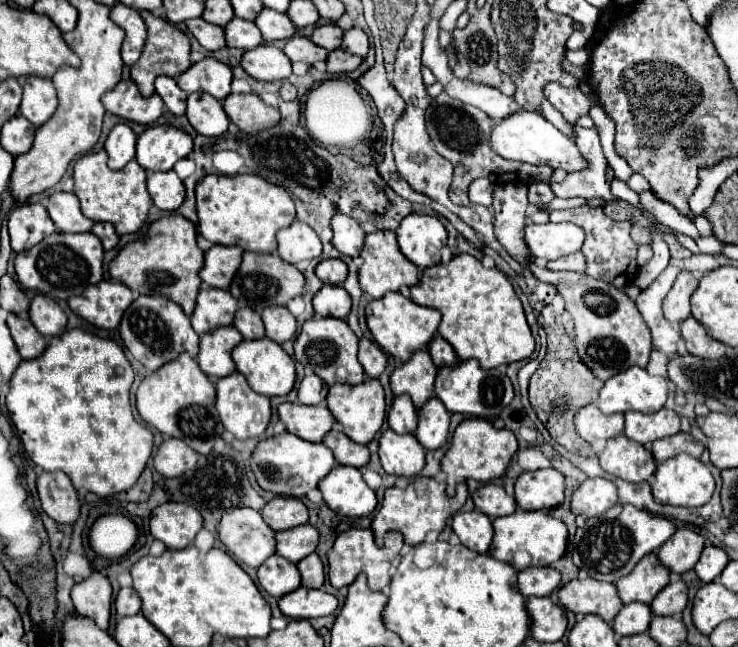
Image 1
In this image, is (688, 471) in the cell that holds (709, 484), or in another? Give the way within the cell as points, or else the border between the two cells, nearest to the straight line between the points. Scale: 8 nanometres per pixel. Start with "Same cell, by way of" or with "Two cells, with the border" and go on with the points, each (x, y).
Same cell, by way of (698, 477)

